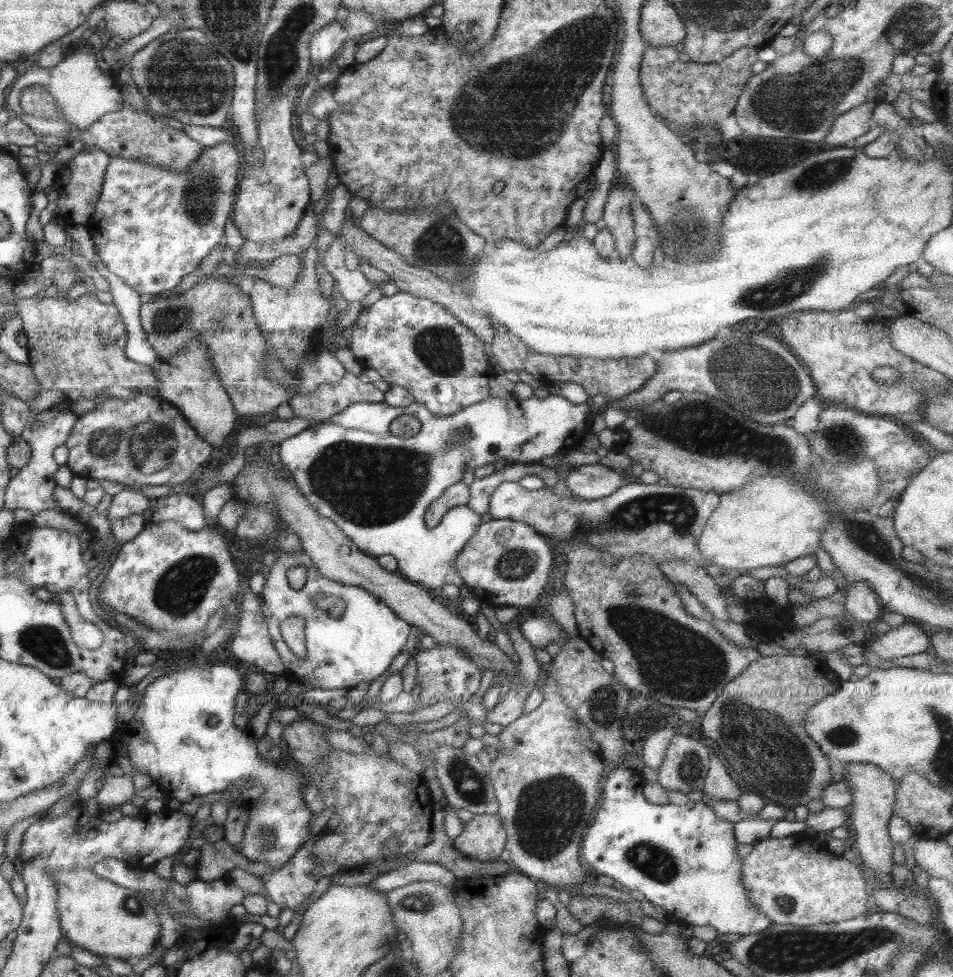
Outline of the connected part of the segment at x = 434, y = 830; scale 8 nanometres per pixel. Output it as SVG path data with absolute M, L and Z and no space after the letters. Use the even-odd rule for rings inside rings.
M434 805L430 818L431 840L414 853L401 855L401 865L406 862L435 862L448 870L451 879L460 879L464 876L490 875L497 877L507 872L513 872L513 866L505 858L481 862L468 859L453 848L453 842L445 836L443 828L444 808Z

